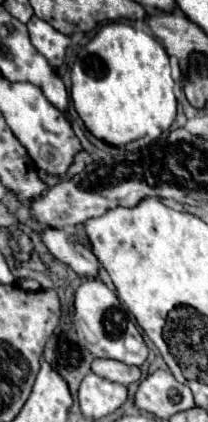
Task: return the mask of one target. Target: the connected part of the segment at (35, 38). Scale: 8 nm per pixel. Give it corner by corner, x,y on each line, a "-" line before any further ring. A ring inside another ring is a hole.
31,17
31,21
27,23
27,31
31,37
33,47
47,57
47,61
57,69
63,63
63,51
67,51
71,39
63,33
59,33
57,29
53,29
49,23
45,23
39,17

